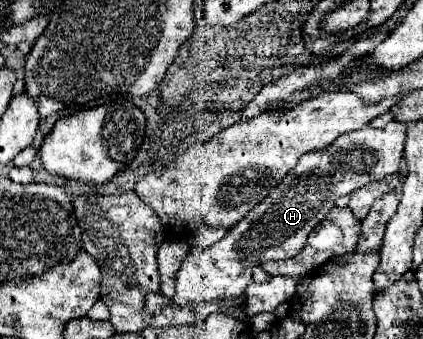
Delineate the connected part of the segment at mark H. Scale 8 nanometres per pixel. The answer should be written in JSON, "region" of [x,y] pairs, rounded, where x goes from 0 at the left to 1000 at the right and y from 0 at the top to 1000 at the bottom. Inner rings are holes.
{"region":[[[924,357],[920,369],[910,369],[905,381],[882,381],[882,375],[853,375],[844,386],[816,392],[806,398],[792,422],[783,422],[773,440],[754,440],[754,445],[735,445],[726,457],[716,457],[707,469],[707,487],[697,487],[697,499],[688,499],[674,522],[669,540],[660,540],[650,558],[641,558],[641,569],[603,605],[603,617],[593,617],[593,628],[584,628],[584,640],[574,640],[574,652],[565,652],[565,664],[546,670],[537,681],[537,693],[508,717],[504,729],[456,729],[447,740],[447,752],[437,758],[423,805],[418,805],[418,864],[409,882],[395,882],[385,870],[348,870],[348,912],[357,923],[371,923],[385,900],[400,894],[418,894],[418,900],[452,900],[466,888],[522,888],[522,882],[556,882],[565,876],[565,864],[574,864],[574,853],[593,835],[593,794],[617,782],[617,770],[631,764],[683,764],[697,758],[721,711],[726,693],[735,687],[735,676],[745,676],[754,664],[754,652],[764,652],[764,640],[787,617],[792,587],[825,575],[844,558],[853,558],[858,546],[868,546],[872,534],[901,534],[915,516],[939,510],[948,463],[953,463],[953,404],[957,404],[957,369],[943,369],[939,357]]]}

